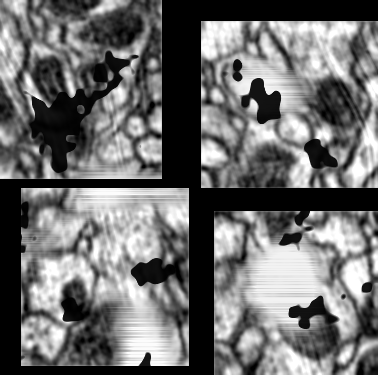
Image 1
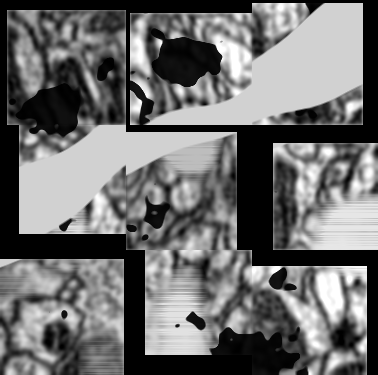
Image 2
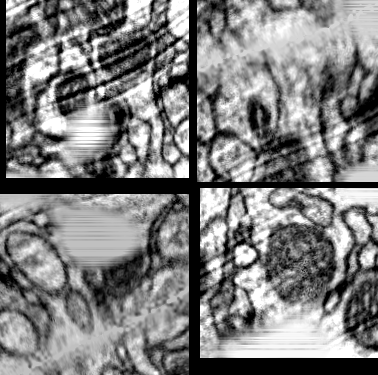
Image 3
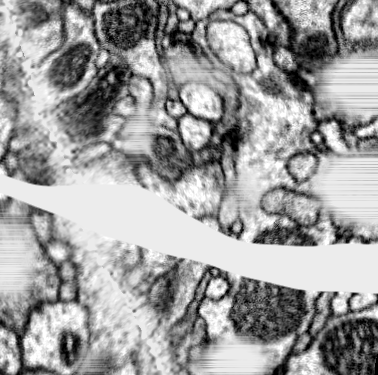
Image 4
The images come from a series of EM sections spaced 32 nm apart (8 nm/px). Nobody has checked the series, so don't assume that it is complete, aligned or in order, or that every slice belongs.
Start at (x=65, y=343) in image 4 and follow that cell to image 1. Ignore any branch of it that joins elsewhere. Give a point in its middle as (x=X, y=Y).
(x=61, y=285)

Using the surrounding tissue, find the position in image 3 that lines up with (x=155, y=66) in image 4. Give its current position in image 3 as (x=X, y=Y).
(x=151, y=109)

